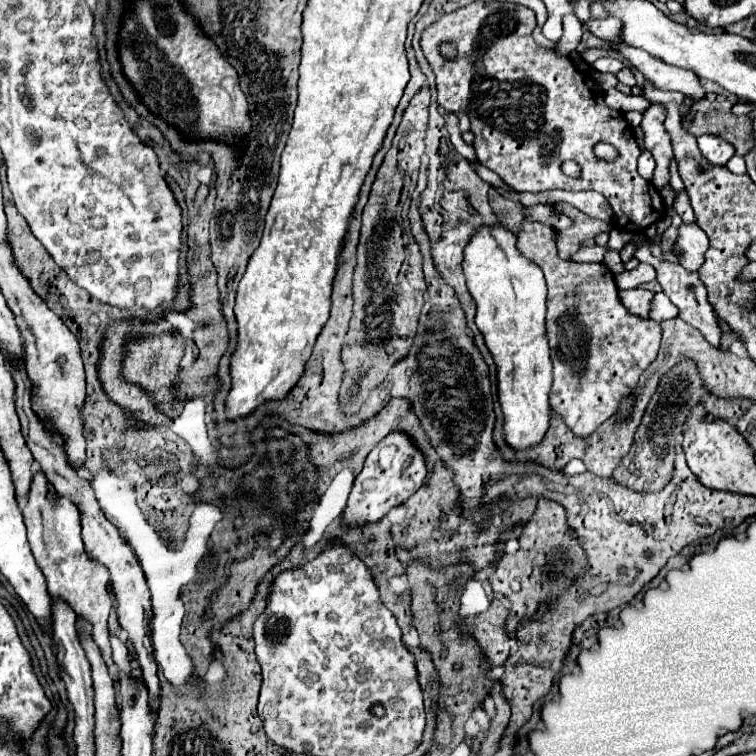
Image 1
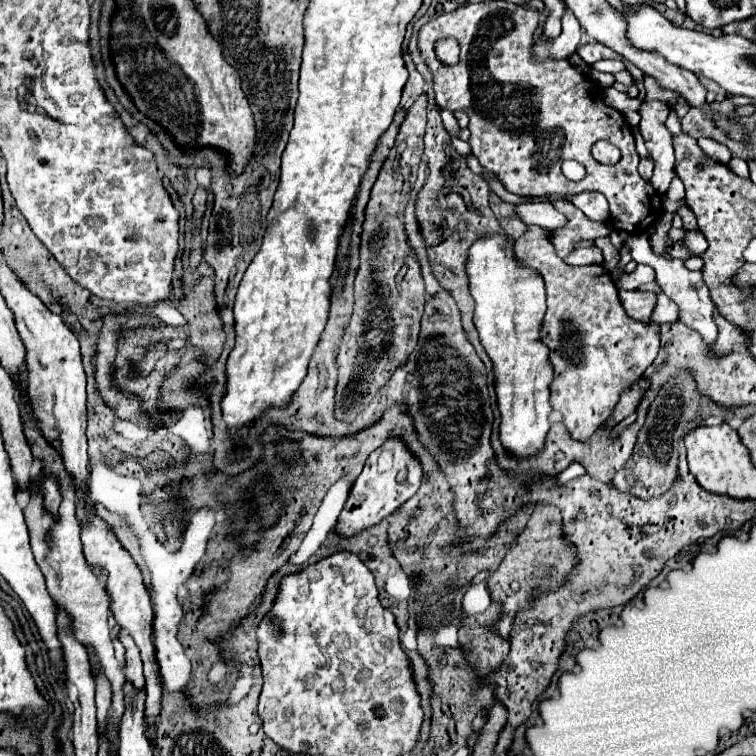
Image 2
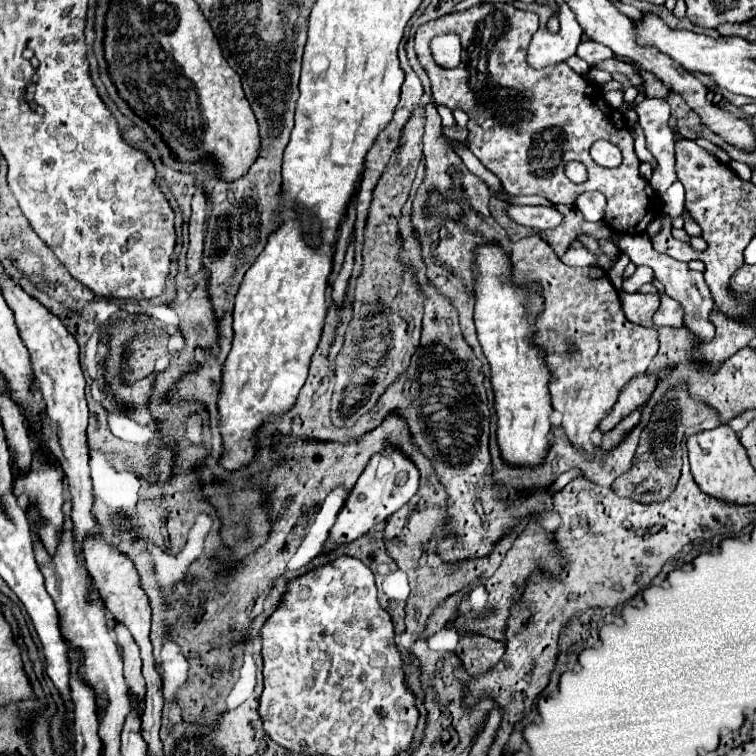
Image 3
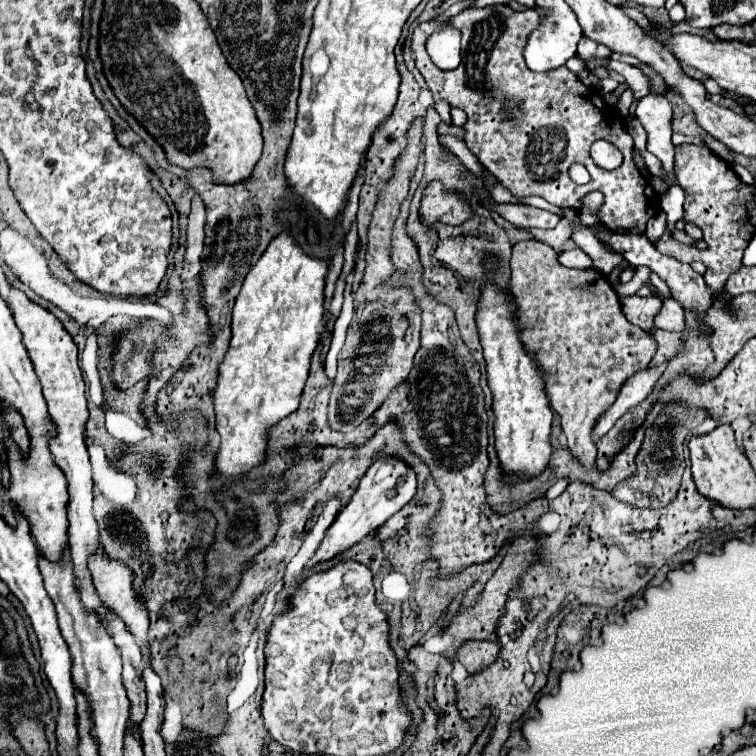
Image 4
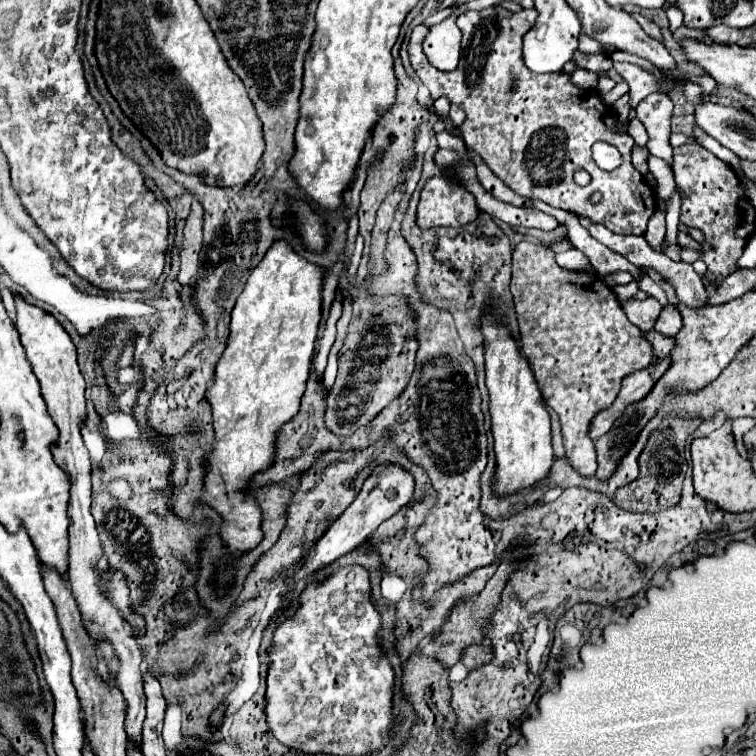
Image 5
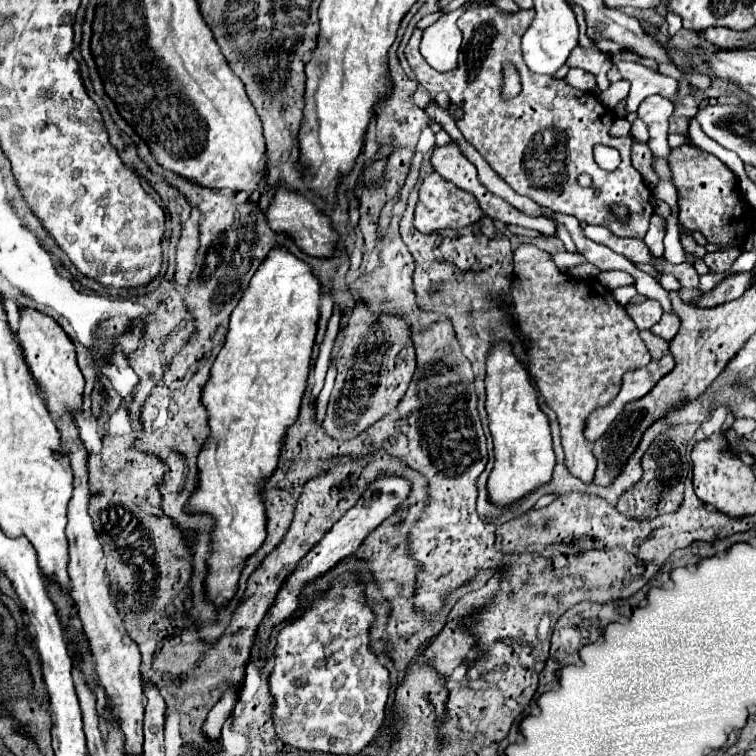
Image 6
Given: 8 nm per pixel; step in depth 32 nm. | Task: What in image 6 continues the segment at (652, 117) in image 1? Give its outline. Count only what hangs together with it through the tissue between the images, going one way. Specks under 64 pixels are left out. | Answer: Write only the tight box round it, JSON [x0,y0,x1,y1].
[638,94,674,158]

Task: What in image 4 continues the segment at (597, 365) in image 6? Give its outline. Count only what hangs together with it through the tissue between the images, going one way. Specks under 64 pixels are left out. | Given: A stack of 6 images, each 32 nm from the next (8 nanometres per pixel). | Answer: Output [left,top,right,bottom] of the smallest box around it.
[510,240,656,470]

